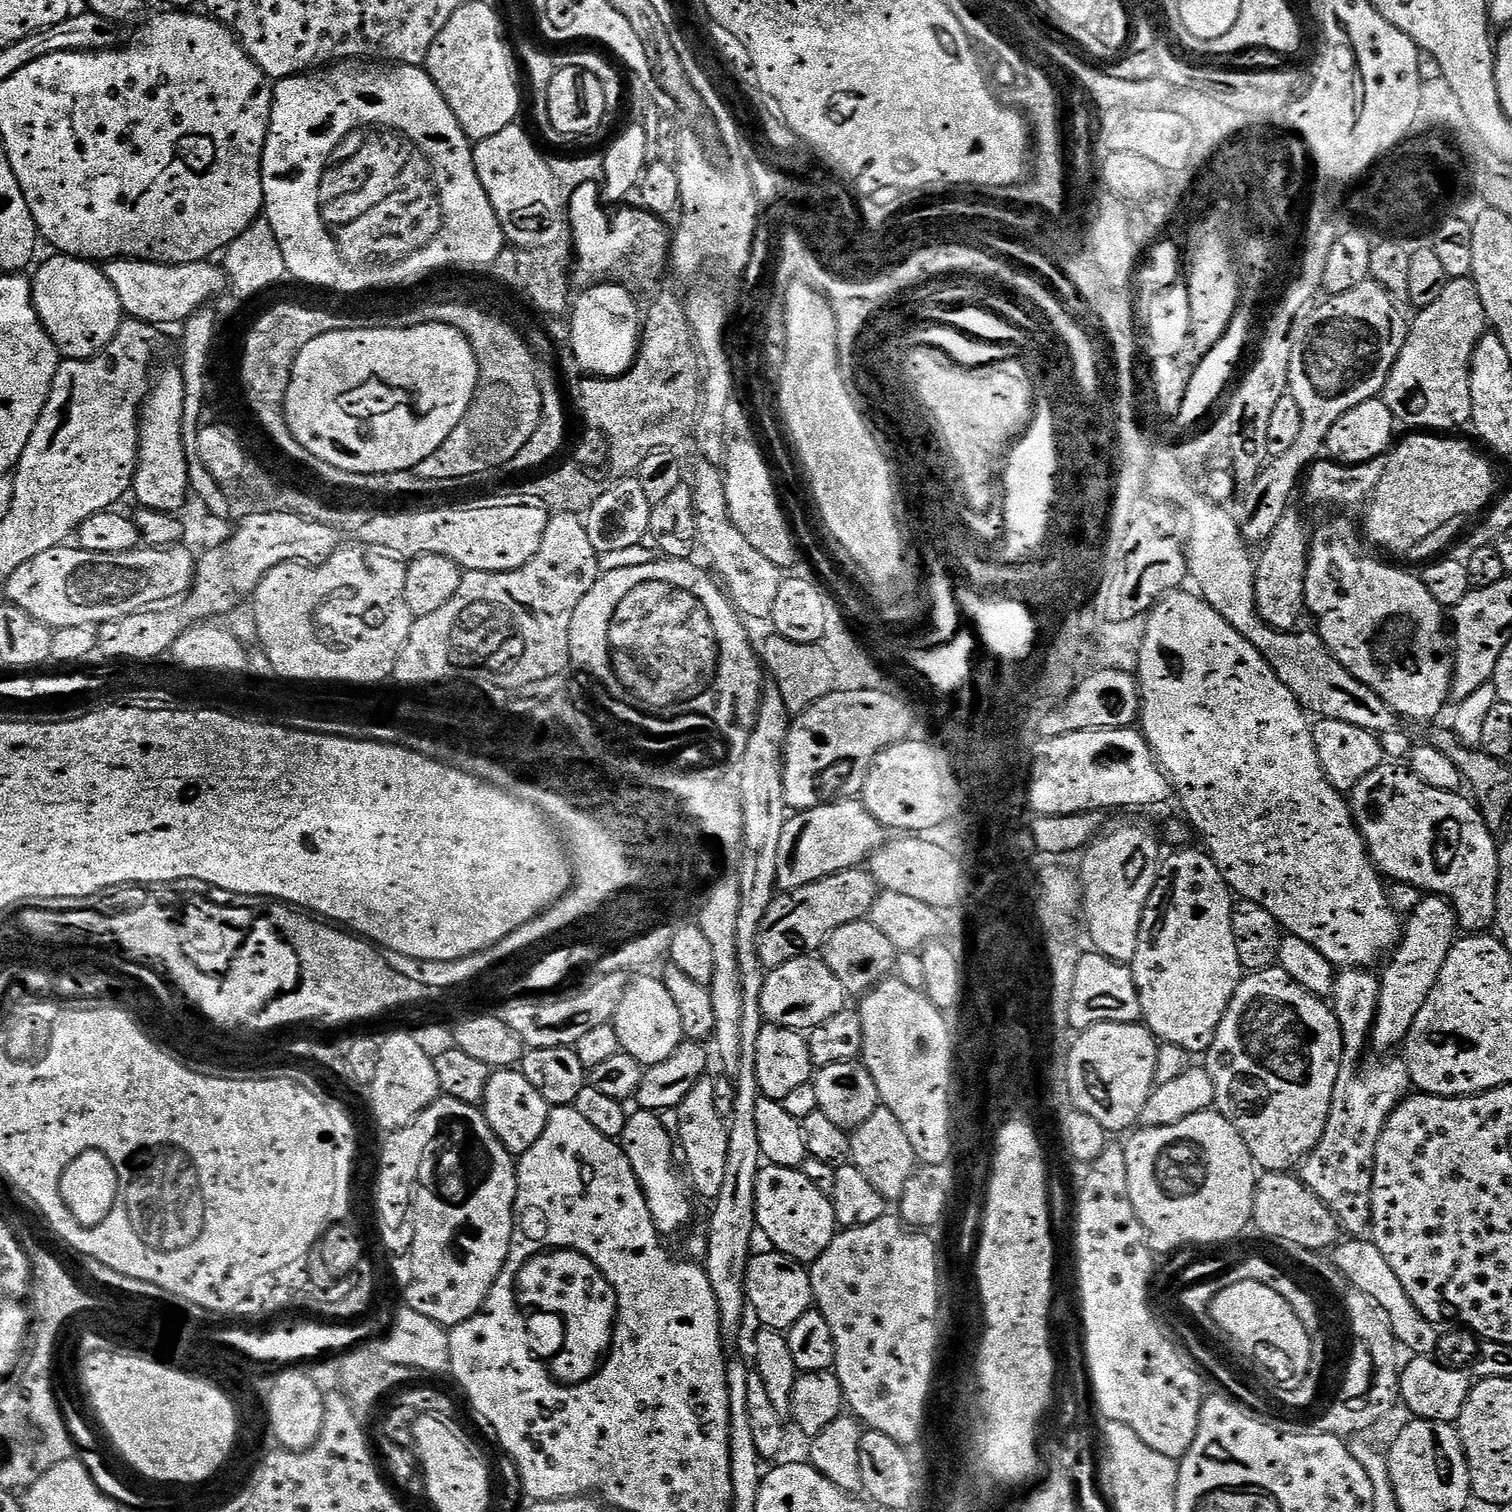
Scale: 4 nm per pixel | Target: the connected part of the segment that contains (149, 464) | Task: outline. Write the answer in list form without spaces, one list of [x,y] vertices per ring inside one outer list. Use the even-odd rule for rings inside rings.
[[[179,367],[155,377],[140,413],[140,456],[132,479],[131,495],[141,508],[176,514],[185,507],[190,491],[182,442],[184,380]],[[157,379],[157,380],[156,380]]]

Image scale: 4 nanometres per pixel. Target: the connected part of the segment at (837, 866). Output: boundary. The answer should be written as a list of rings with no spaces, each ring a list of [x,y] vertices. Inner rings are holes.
[[[859,799],[840,800],[837,804],[823,804],[789,815],[782,839],[778,841],[776,887],[780,892],[793,892],[827,876],[863,865],[885,840],[885,827]]]

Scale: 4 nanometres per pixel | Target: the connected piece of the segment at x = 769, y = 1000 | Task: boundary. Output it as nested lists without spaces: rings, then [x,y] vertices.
[[[805,954],[786,962],[782,966],[771,969],[765,978],[763,992],[761,994],[760,1006],[763,1019],[770,1024],[781,1024],[784,1028],[797,1030],[811,1030],[822,1026],[826,1018],[834,1018],[834,1014],[845,1011],[846,993],[842,982],[834,978],[834,970],[826,966],[826,962],[816,954]]]

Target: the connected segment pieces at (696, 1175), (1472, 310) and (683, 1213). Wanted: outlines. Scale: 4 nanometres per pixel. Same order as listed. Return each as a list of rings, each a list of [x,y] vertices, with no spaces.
[[[715,1079],[699,1080],[690,1090],[690,1094],[686,1094],[686,1098],[680,1103],[680,1107],[675,1109],[675,1116],[678,1144],[679,1147],[680,1144],[684,1147],[684,1160],[688,1163],[686,1176],[694,1189],[695,1195],[697,1197],[717,1197],[719,1191],[722,1190],[723,1180],[726,1178],[729,1125],[726,1123],[725,1117],[720,1116],[716,1109]]]
[[[1467,276],[1449,279],[1442,295],[1430,302],[1430,306],[1419,309],[1415,315],[1416,321],[1411,321],[1406,342],[1390,370],[1390,378],[1382,393],[1383,402],[1390,406],[1401,425],[1409,424],[1412,427],[1409,429],[1460,430],[1456,428],[1467,425],[1472,419],[1472,355],[1489,327],[1486,310],[1482,310],[1482,298],[1478,298],[1478,286]]]
[[[633,1111],[626,1122],[626,1130],[622,1130],[622,1134],[618,1137],[618,1143],[624,1149],[626,1158],[630,1158],[630,1166],[638,1178],[641,1190],[644,1191],[652,1221],[656,1223],[661,1237],[669,1238],[668,1236],[682,1231],[691,1222],[694,1196],[681,1169],[679,1172],[675,1162],[672,1161],[673,1133],[670,1128],[668,1133],[667,1126],[660,1120],[663,1119],[657,1113]]]

